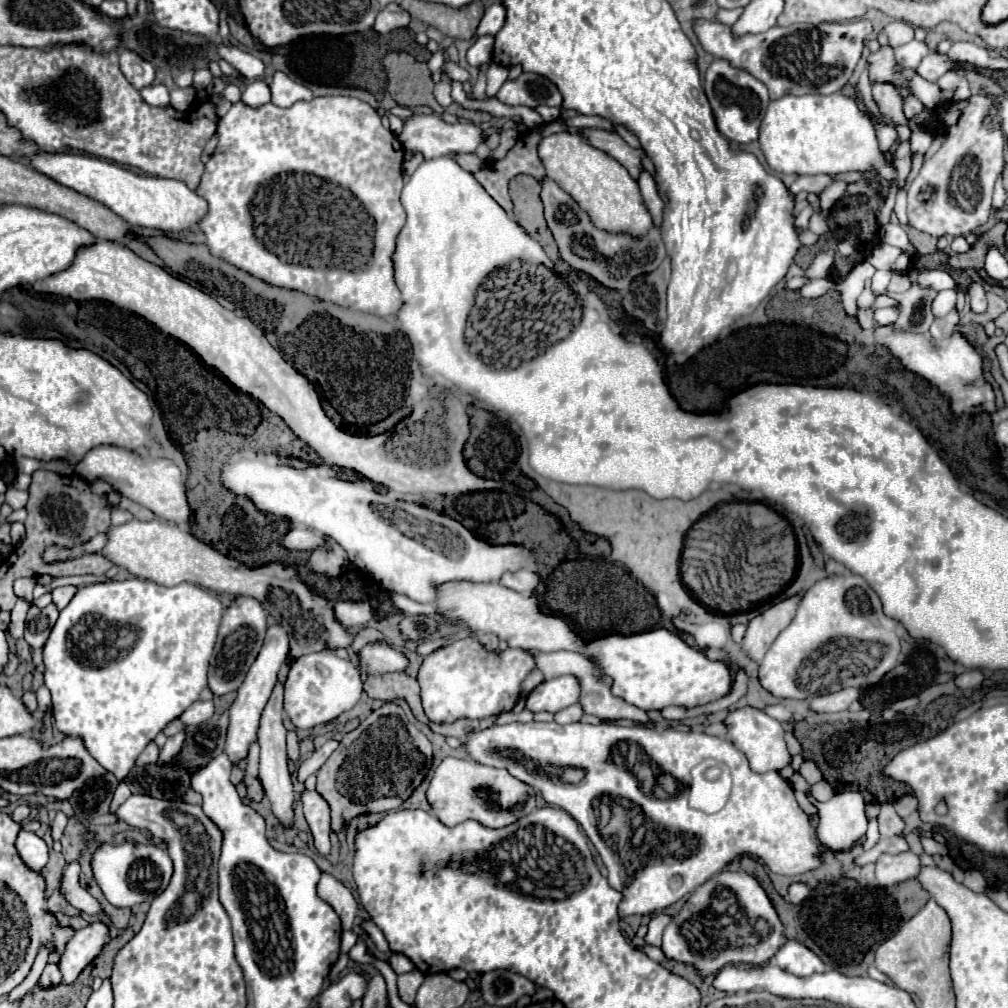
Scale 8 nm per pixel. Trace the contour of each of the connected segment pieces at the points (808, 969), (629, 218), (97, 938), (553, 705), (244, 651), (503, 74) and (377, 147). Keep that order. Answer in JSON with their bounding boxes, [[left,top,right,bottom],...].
[[772,939,826,977],[538,131,654,239],[58,923,110,985],[526,675,580,713],[208,597,268,695],[486,63,508,97],[196,97,404,317]]

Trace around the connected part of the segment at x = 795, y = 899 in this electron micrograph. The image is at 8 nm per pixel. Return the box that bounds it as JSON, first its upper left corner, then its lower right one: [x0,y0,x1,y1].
[788,883,810,903]

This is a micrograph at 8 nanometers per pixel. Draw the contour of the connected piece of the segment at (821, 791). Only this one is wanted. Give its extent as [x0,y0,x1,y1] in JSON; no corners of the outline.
[810,781,834,801]

